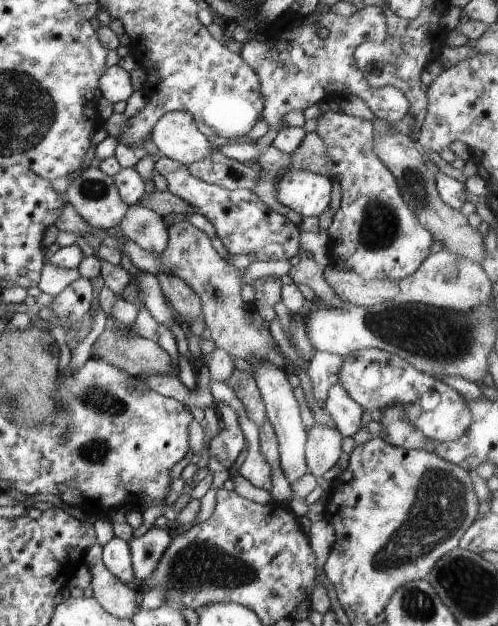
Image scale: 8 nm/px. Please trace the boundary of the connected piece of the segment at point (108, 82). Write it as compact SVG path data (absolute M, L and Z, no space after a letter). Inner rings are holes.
M121 65L109 67L104 75L99 79L97 85L101 95L104 96L109 103L126 102L135 92L131 83L131 75L127 69L123 69Z

